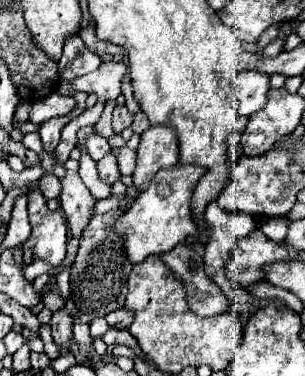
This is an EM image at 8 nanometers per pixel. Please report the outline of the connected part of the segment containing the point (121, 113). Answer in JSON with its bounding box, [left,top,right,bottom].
[112,106,132,134]

